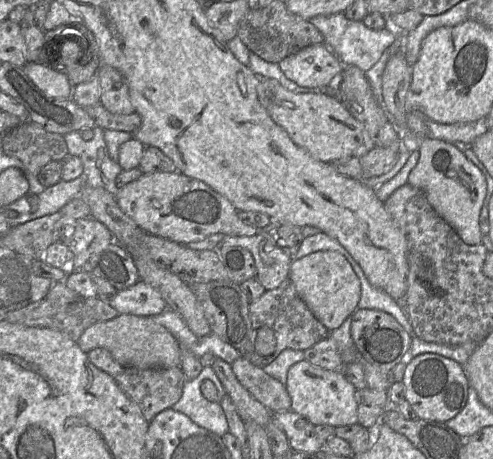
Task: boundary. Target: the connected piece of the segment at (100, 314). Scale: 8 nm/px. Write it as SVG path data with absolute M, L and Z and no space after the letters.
M79 298L67 306L57 306L47 299L28 304L27 306L5 313L6 321L32 327L47 327L59 330L71 340L77 342L82 333L98 322L111 320L119 315L118 311L108 303L94 298Z

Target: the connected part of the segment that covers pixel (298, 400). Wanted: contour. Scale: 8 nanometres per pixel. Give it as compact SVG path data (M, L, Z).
M306 360L290 367L285 384L291 397L291 411L303 416L314 426L330 425L342 427L358 424L355 387L344 372L335 372L314 366Z

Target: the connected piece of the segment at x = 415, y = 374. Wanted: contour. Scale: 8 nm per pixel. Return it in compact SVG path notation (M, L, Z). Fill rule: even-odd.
M426 353L412 358L406 365L402 383L405 386L405 399L415 411L418 419L447 422L460 413L466 405L469 382L464 365L443 356Z

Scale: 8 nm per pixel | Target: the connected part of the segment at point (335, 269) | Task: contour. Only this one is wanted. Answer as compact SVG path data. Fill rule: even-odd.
M318 251L293 260L289 278L298 296L329 332L339 328L357 309L360 281L346 258L338 252Z

